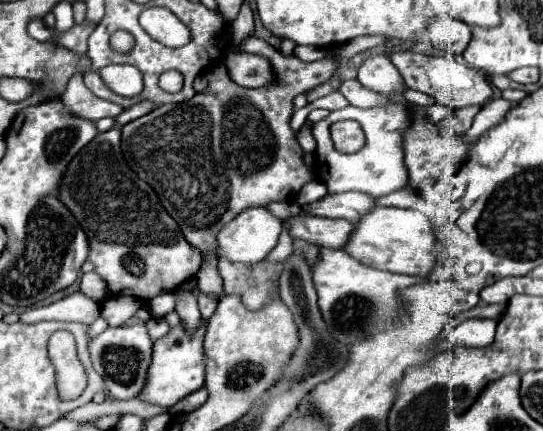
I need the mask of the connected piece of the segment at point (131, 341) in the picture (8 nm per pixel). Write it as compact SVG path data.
M144 322L132 324L130 332L116 332L110 328L90 342L88 350L92 356L92 366L102 376L108 392L114 398L118 398L118 400L138 398L138 394L144 390L146 378L148 378L148 368L152 362L152 346L154 346L154 342L150 340L148 328Z

